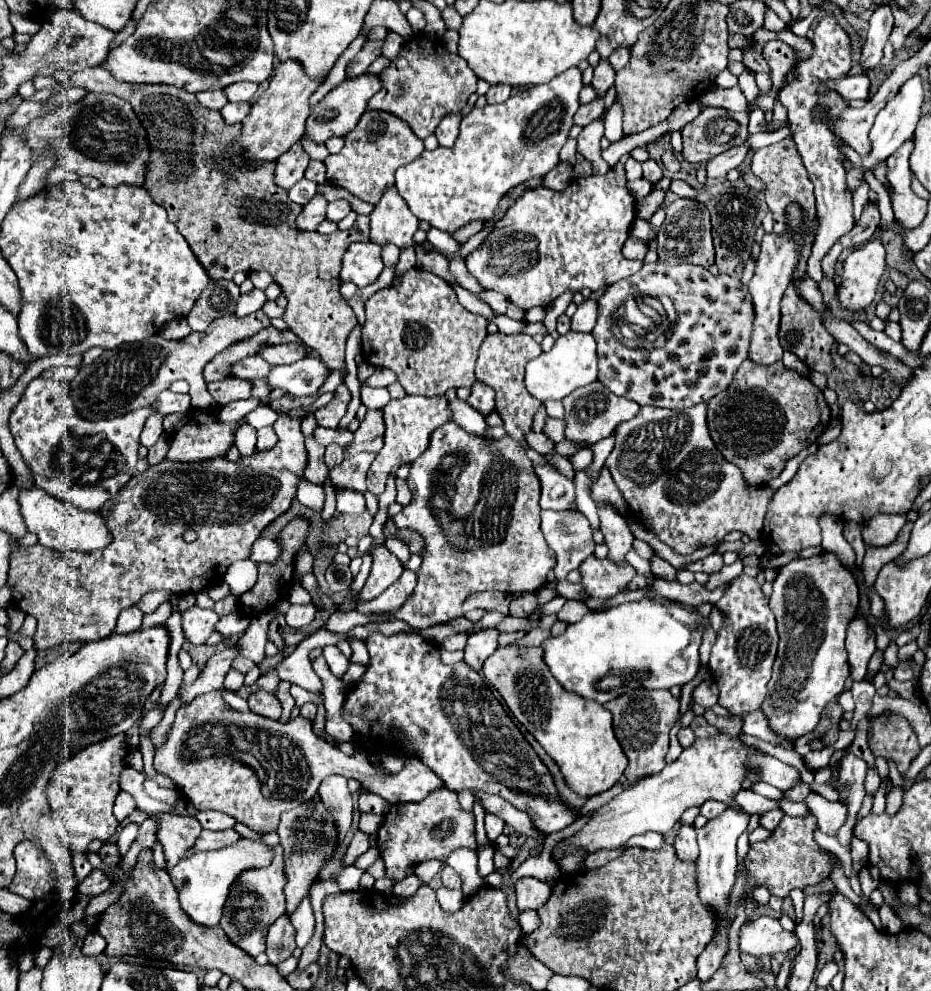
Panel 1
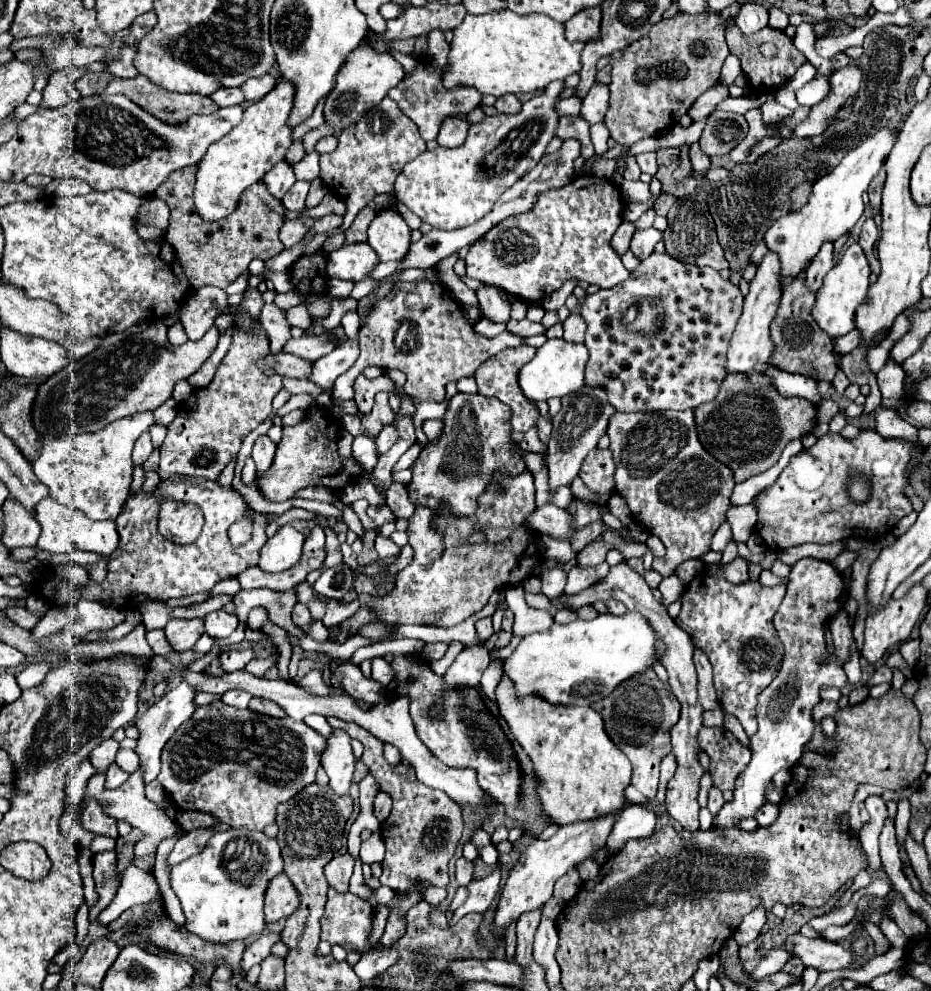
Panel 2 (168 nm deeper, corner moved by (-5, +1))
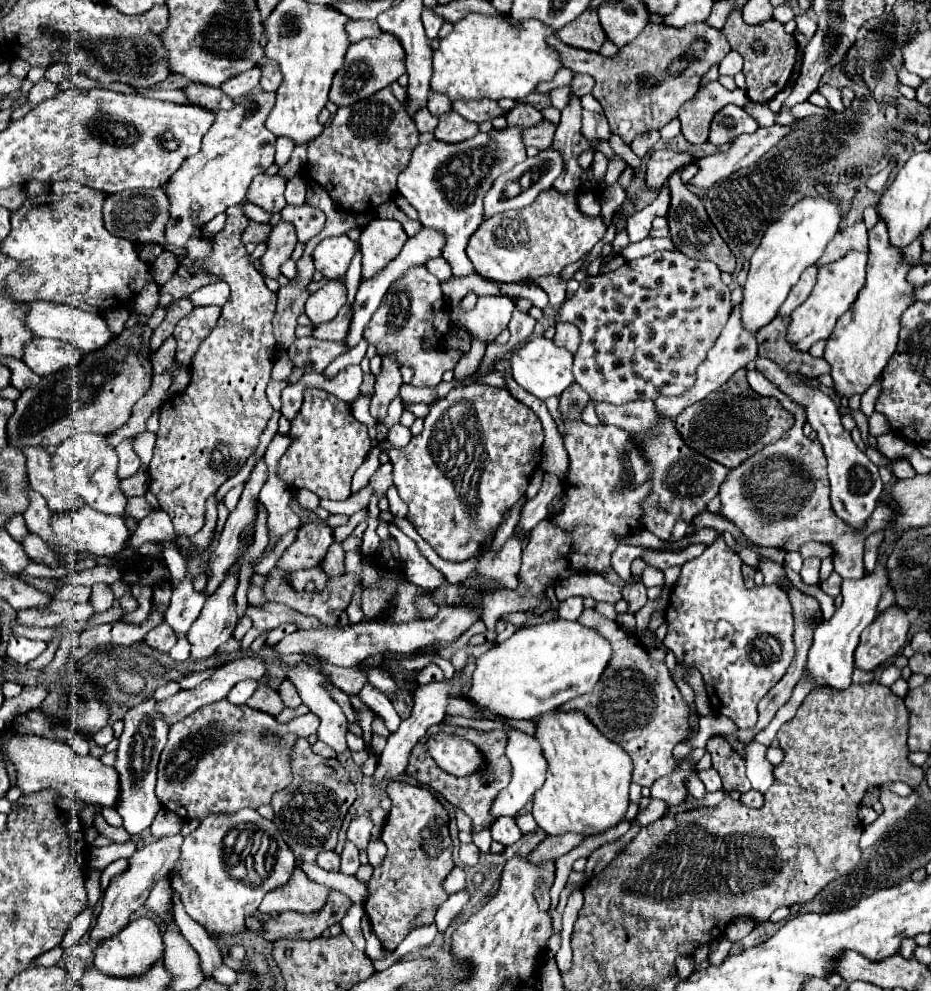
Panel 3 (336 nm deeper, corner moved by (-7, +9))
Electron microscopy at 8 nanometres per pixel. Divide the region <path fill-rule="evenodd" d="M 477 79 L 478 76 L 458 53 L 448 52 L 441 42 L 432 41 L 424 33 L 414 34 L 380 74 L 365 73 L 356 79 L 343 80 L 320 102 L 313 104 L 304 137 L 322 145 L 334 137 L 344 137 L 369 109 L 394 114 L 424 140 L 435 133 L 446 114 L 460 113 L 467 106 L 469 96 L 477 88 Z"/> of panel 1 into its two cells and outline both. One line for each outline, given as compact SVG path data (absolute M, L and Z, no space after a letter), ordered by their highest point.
M424 33L408 39L399 55L378 75L381 89L369 99L367 109L382 110L401 118L421 140L435 133L446 114L460 113L467 106L478 79L462 56L448 52L441 42L432 41Z
M362 74L356 79L346 79L335 86L320 102L313 104L310 116L306 120L304 137L316 144L325 145L325 142L334 137L344 137L359 123L361 115L367 109L367 103L378 89L381 89L379 75Z

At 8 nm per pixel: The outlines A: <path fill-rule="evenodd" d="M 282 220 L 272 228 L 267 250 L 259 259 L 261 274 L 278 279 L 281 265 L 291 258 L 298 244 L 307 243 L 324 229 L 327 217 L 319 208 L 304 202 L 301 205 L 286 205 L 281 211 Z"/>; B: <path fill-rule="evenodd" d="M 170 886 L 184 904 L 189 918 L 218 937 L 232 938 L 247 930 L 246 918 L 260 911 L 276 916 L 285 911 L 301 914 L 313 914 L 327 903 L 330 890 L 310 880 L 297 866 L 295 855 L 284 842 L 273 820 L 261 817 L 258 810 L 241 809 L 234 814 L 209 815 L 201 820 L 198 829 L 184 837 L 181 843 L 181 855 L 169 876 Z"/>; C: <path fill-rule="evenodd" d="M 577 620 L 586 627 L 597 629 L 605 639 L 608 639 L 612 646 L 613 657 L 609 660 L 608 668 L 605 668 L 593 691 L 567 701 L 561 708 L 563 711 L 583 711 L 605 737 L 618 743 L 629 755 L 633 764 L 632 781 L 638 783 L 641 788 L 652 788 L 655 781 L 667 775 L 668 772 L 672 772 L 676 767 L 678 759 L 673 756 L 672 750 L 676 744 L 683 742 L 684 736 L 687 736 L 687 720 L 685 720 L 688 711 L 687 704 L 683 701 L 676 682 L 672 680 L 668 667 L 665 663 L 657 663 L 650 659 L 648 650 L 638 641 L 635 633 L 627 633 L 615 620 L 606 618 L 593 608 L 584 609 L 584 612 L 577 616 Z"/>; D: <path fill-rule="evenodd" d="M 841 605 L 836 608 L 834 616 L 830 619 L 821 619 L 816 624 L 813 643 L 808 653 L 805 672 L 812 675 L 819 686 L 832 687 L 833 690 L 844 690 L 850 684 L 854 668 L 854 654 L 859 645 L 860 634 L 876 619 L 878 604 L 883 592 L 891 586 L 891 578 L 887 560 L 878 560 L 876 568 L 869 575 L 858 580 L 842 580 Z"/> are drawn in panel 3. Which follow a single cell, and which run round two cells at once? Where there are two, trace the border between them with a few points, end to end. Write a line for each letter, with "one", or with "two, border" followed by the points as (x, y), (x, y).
A: two, border (281, 220), (288, 221), (292, 225), (296, 238), (299, 241)
B: two, border (297, 866), (283, 885), (270, 890), (261, 899), (258, 905), (259, 910)
C: one
D: one

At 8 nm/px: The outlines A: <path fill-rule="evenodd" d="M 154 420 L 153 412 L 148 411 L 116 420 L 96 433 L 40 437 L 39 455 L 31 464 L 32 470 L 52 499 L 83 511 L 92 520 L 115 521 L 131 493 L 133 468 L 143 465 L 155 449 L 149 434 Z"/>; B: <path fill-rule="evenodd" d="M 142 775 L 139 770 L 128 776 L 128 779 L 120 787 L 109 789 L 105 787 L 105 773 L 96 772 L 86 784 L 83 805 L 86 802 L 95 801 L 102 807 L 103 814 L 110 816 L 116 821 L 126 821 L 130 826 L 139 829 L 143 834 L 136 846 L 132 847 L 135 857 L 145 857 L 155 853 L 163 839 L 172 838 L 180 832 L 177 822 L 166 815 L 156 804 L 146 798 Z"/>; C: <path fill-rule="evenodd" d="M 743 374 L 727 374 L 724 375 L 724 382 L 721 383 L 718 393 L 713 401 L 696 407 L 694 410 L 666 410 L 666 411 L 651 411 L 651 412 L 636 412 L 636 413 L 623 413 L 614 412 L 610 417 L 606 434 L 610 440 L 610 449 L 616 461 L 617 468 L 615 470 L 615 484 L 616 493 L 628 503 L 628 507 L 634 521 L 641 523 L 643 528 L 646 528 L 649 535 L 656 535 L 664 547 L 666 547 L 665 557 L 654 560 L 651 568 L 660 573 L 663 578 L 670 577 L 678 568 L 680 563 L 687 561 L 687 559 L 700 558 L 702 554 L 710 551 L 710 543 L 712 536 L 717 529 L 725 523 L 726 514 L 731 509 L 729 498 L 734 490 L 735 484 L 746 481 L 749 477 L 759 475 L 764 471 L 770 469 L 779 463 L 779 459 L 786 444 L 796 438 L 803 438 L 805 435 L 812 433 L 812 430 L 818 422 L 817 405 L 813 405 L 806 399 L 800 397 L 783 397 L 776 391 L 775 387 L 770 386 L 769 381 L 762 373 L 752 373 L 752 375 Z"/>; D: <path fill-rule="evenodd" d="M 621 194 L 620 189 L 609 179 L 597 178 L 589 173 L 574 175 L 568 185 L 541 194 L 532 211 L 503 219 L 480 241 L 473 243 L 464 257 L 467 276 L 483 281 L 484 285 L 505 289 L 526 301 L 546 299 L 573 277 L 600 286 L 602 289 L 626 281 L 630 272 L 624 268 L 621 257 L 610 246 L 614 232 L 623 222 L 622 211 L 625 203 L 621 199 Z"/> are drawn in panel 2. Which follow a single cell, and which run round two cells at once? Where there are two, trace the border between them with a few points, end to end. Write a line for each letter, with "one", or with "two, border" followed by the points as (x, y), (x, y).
A: two, border (148, 432), (145, 431), (133, 443), (130, 453), (130, 461), (133, 467)
B: one
C: two, border (693, 410), (694, 430), (698, 441), (708, 452), (731, 470), (735, 483)
D: one

